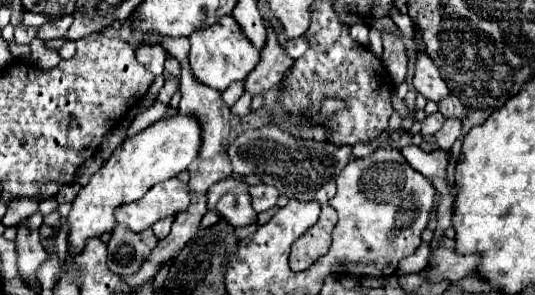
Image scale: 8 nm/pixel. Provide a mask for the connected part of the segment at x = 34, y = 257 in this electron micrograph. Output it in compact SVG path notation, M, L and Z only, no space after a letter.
M42 213L20 221L16 235L16 253L18 253L18 271L20 275L36 275L38 267L48 259L46 249L40 243L38 231L42 225Z

